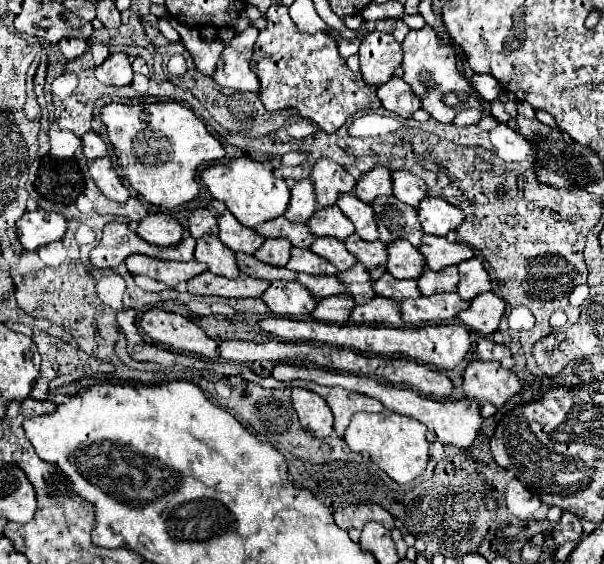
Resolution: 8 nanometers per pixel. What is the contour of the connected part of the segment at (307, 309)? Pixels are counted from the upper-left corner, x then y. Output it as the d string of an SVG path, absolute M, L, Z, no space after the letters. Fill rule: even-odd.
M297 280L295 282L273 282L269 290L261 296L269 310L277 316L309 316L313 308L317 306L317 298L301 286Z

